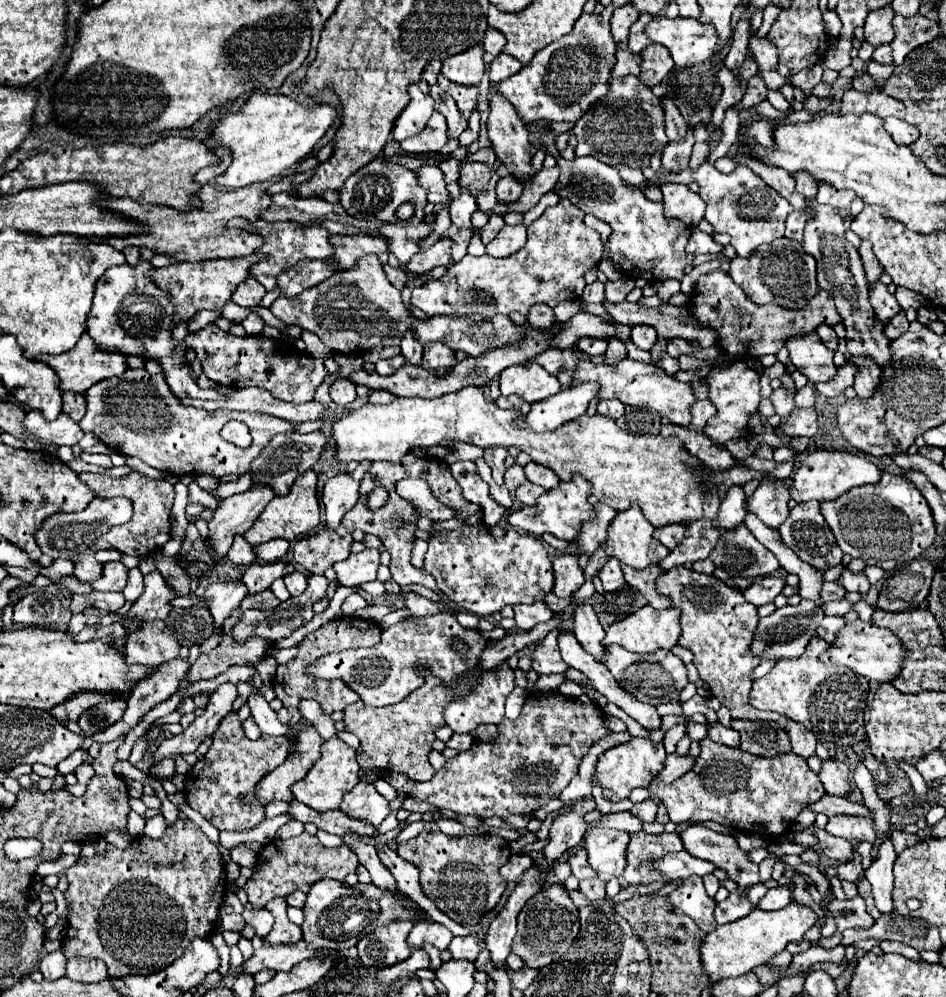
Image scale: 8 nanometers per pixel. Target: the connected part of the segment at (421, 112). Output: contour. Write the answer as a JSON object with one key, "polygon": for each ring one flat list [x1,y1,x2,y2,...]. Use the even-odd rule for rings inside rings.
{"polygon":[[417,83,409,85,407,91,409,91,411,101,399,113,399,117,393,125,393,139,395,141,403,141,407,137,421,133,433,113,433,99,429,95,425,95]]}

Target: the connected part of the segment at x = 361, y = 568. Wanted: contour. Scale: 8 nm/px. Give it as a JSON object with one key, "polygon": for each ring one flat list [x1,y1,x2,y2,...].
{"polygon":[[363,549,359,553,351,553,349,559,333,565,339,585,345,587,359,587,365,581,375,581,379,569,379,551,377,549]]}

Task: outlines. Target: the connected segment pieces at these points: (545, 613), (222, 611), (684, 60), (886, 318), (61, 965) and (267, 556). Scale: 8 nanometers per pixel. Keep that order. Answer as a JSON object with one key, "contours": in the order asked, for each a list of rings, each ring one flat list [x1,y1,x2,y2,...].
{"contours":[[[537,601,533,605,515,605,513,609,515,609,515,625,521,631,529,631,537,623,549,621,553,617,551,609,545,603,541,603,541,601]],[[221,581,213,583,205,591,205,603,215,619,217,625,225,621,225,617,231,615,233,609,243,601,247,595,247,587,241,581]],[[653,17,645,27,645,35,669,49,677,67,693,67,705,63,715,53,717,33,713,25,703,25,697,19,667,19]],[[877,281,877,285,873,285,871,289,871,305,877,321,881,321,883,325,887,325,897,313,901,313,897,299,887,291,887,287,881,281]],[[55,951,55,953,47,953,41,963,39,963,39,971,43,975,43,979,47,981,55,981,65,977,65,955,63,951]],[[273,539,269,543,261,543,257,545,255,549,255,557,259,561,265,561,265,563,275,563,279,559,285,557,285,553,289,551,289,543,285,543,283,539]]]}

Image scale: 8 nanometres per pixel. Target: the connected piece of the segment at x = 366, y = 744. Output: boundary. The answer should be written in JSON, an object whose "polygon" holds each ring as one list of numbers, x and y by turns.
{"polygon":[[419,669,425,677,425,685,413,691,405,701,389,707,367,707,361,701,345,707,345,727,347,731,355,733,361,741,363,753,357,755,357,761,361,767,377,767,377,769,389,769,397,773,409,775,413,781,429,781,435,775,435,769,427,761,427,753,431,751,431,745,435,741,433,731,437,727,445,725,445,707,449,701,463,697,473,689,477,677,461,677,455,689,445,689,441,681,433,677,428,669]]}

